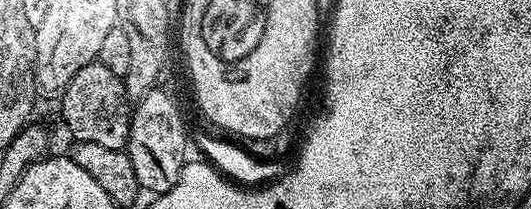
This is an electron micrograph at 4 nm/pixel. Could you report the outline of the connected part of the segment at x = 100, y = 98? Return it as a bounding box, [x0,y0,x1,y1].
[59,62,133,150]

